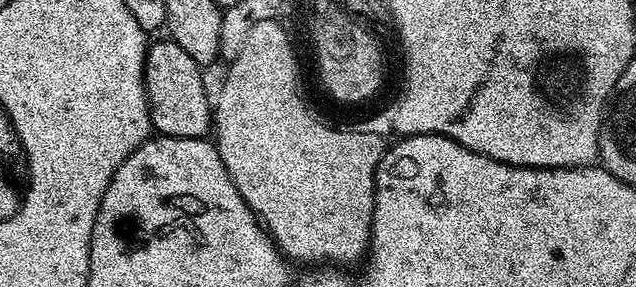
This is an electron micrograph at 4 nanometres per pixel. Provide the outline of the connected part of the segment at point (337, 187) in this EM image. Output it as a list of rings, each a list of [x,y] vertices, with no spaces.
[[[278,19],[257,22],[257,26],[253,26],[253,30],[249,30],[249,38],[245,38],[245,46],[241,46],[241,54],[237,54],[234,60],[226,65],[227,77],[224,78],[223,85],[219,88],[219,97],[216,95],[213,100],[213,143],[218,148],[221,162],[225,162],[225,170],[229,170],[229,174],[241,194],[241,198],[245,198],[245,202],[250,206],[253,214],[260,224],[270,232],[271,239],[274,240],[275,245],[287,257],[288,261],[294,262],[296,265],[298,265],[297,263],[307,264],[303,266],[347,266],[343,264],[355,264],[358,260],[360,263],[366,257],[367,249],[371,243],[371,219],[373,218],[373,202],[375,201],[375,175],[379,165],[376,158],[379,156],[379,147],[373,142],[373,138],[348,138],[347,132],[327,132],[321,125],[315,124],[315,119],[312,116],[307,116],[303,104],[299,104],[299,100],[295,100],[295,64],[291,64],[291,52],[287,52],[287,47],[290,45],[287,43],[287,40],[283,40],[282,26],[283,24]]]

